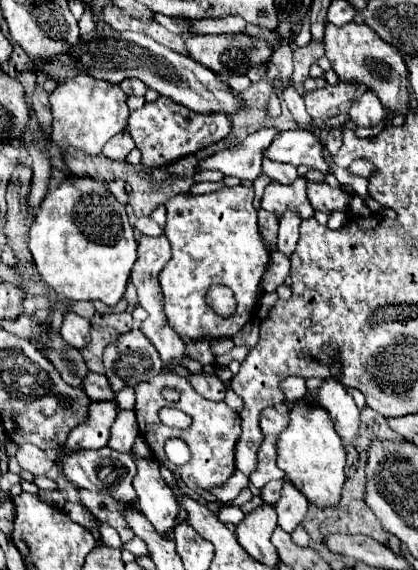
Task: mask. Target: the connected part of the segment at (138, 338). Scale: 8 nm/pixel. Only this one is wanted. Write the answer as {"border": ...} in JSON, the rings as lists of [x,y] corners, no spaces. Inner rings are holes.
{"border":[[[132,329],[106,347],[104,367],[112,391],[120,391],[156,377],[162,371],[162,361],[142,331]]]}

